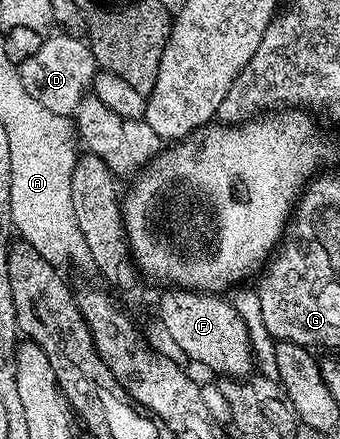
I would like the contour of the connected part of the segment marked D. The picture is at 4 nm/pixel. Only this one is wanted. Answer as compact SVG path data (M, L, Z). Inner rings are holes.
M62 31L56 34L56 37L48 36L43 40L37 55L18 62L19 77L25 90L37 102L44 104L54 114L71 119L78 113L79 104L92 88L97 66L91 46L86 40L71 37Z

